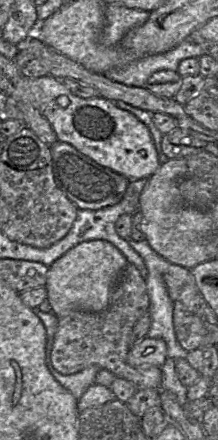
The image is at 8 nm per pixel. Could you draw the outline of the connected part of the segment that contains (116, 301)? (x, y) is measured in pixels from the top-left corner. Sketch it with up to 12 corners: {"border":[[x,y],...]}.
{"border":[[128,263],[101,312],[58,318],[50,361],[63,375],[97,365],[137,389],[161,389],[160,367],[128,362],[149,312]]}

